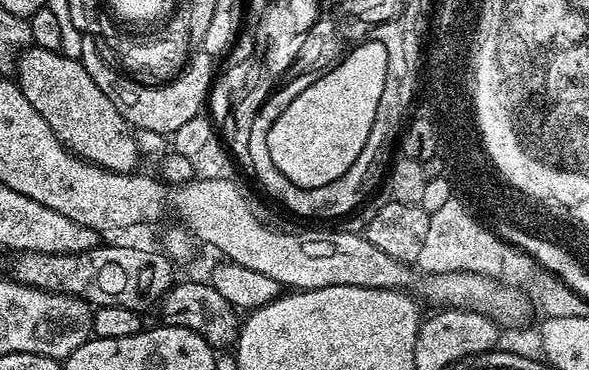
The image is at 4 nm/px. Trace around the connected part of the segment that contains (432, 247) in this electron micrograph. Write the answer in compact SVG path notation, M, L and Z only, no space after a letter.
M451 197L438 211L430 214L422 250L415 258L416 266L418 264L424 274L467 270L469 273L485 276L501 275L507 261L508 244L470 210L467 211L457 197Z

